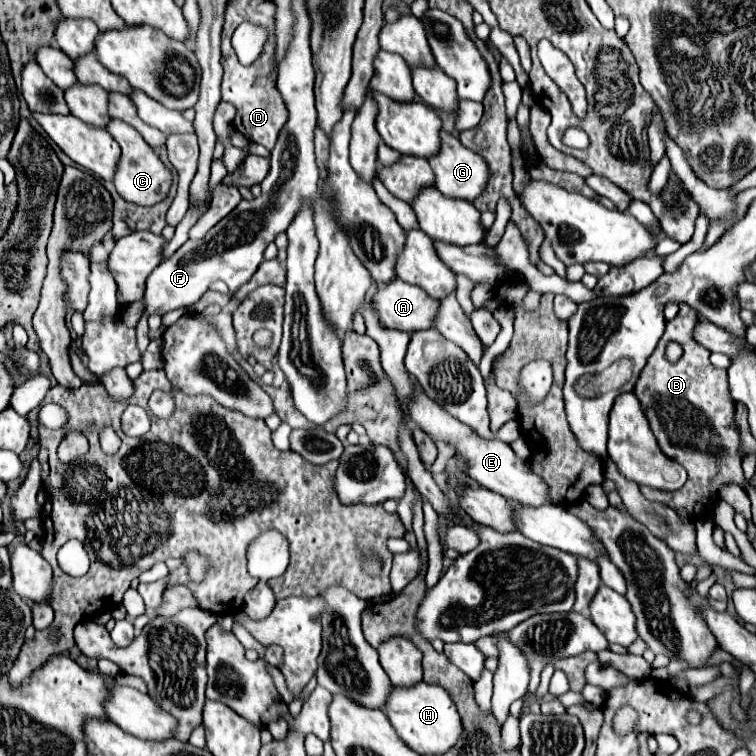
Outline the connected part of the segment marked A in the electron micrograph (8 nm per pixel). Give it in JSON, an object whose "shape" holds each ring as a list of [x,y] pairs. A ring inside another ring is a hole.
{"shape":[[[392,279],[376,289],[376,293],[370,297],[370,307],[384,327],[410,333],[432,327],[438,301],[416,285]]]}

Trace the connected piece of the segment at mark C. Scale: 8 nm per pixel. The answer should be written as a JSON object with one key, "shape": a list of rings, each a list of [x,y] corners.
{"shape":[[[110,119],[106,129],[114,137],[114,141],[122,147],[122,155],[114,169],[114,183],[116,183],[118,193],[126,201],[136,203],[136,205],[154,205],[154,203],[162,201],[170,189],[172,175],[164,167],[164,163],[158,159],[154,149],[142,139],[142,135],[136,129],[132,129],[128,123],[124,123],[120,119]]]}

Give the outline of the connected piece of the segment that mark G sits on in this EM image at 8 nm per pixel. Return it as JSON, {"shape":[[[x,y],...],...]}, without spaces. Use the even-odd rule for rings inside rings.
{"shape":[[[440,131],[440,149],[436,155],[432,155],[428,159],[434,175],[436,175],[436,189],[448,197],[458,197],[458,199],[466,199],[466,201],[472,201],[476,199],[482,191],[484,191],[484,181],[488,179],[488,167],[484,163],[484,159],[466,149],[458,137],[446,133],[446,131]]]}

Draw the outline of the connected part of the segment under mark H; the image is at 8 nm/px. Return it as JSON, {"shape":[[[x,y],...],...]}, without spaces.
{"shape":[[[424,681],[412,687],[392,687],[386,699],[386,705],[384,705],[384,713],[388,721],[392,723],[396,735],[420,755],[430,755],[430,753],[440,755],[448,751],[452,743],[456,743],[462,731],[460,715],[448,691],[438,685],[424,683]]]}

